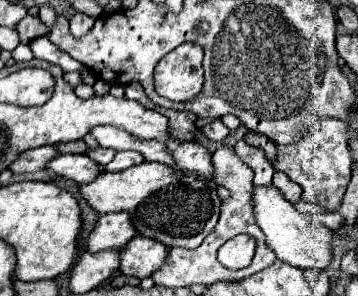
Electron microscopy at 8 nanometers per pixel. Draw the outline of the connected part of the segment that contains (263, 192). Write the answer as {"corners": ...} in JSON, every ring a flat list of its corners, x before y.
{"corners":[[275,186,255,188,253,202,255,202,257,224,263,230,267,244,273,248,279,260,291,266,299,266,299,268,307,268,315,272,325,272,329,268,333,260,333,232,329,228,325,228,311,214,297,212,293,204,287,202]]}

